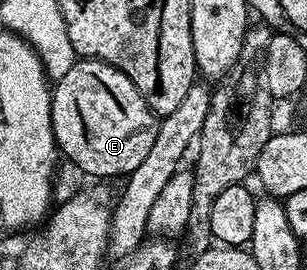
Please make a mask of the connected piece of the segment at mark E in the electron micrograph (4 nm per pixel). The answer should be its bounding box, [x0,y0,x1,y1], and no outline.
[52,58,158,178]

